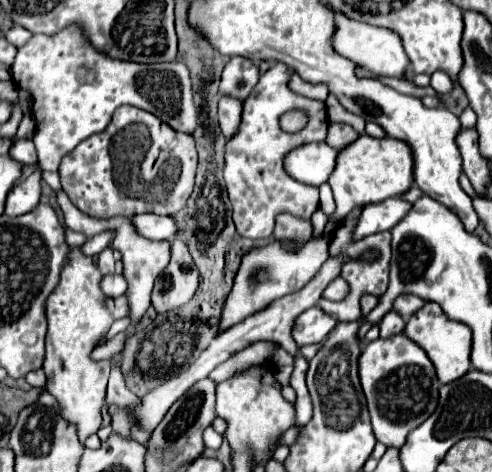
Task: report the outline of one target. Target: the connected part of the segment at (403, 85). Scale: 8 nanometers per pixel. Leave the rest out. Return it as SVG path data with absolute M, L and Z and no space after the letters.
M380 78L380 80L382 80L384 84L388 84L388 86L392 86L394 90L398 90L398 92L408 94L416 98L422 98L423 96L429 95L437 96L437 93L431 86L422 88L415 85L413 82L405 80L392 80L392 78Z

